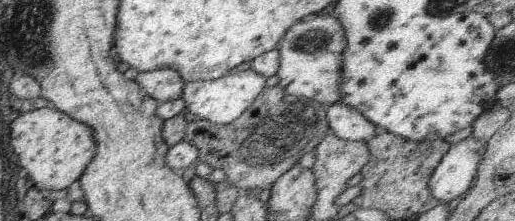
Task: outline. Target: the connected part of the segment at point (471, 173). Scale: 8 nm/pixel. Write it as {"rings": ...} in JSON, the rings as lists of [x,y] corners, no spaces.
{"rings":[[[472,136],[449,147],[429,179],[432,196],[449,204],[461,199],[476,179],[486,145],[483,139]]]}

